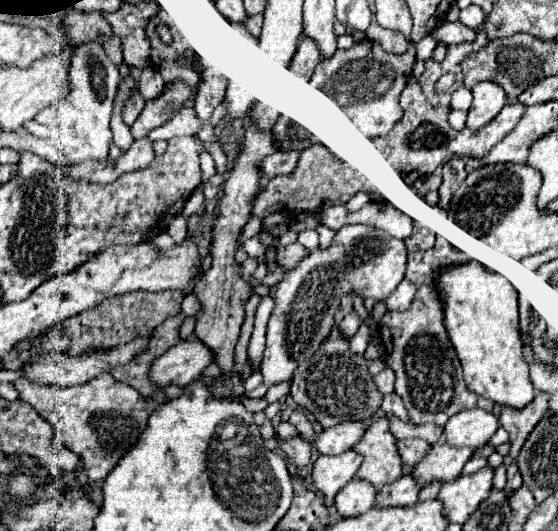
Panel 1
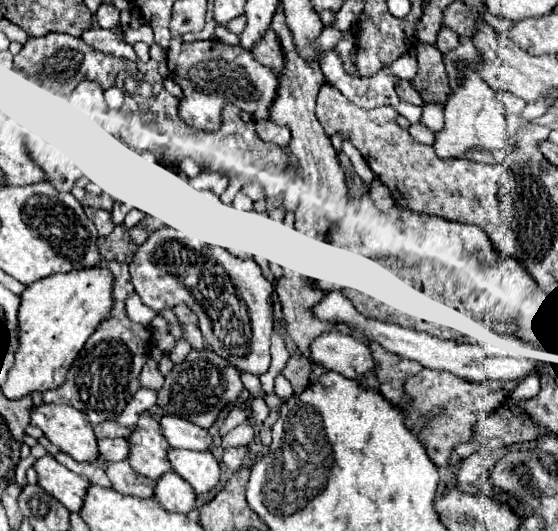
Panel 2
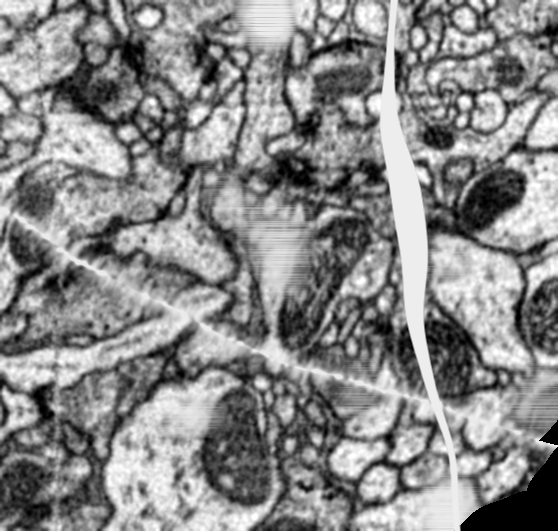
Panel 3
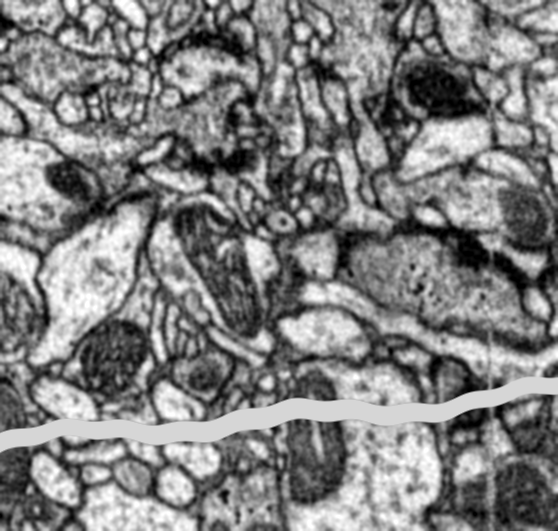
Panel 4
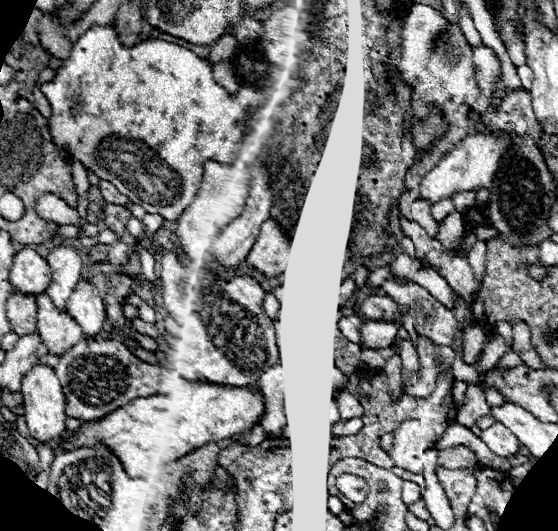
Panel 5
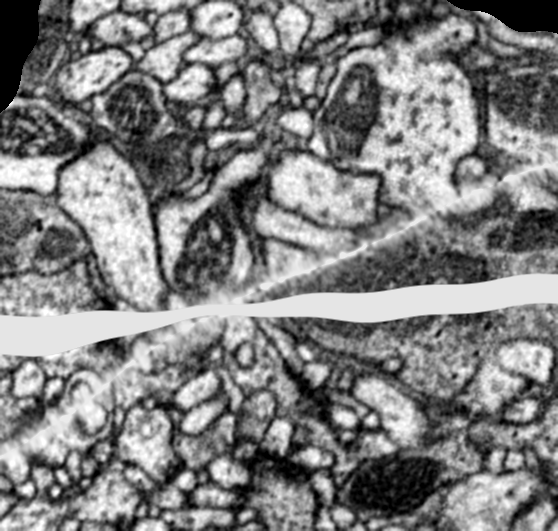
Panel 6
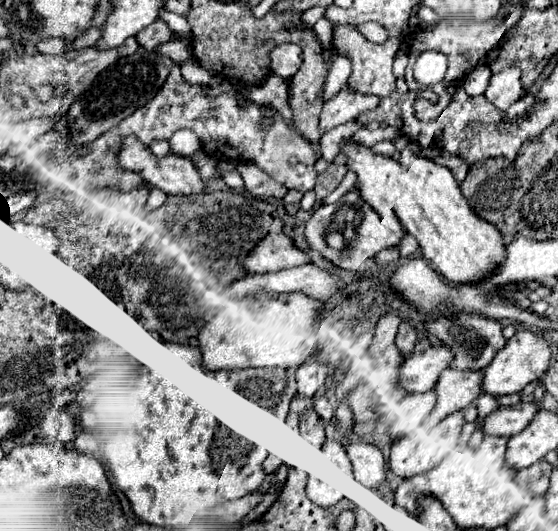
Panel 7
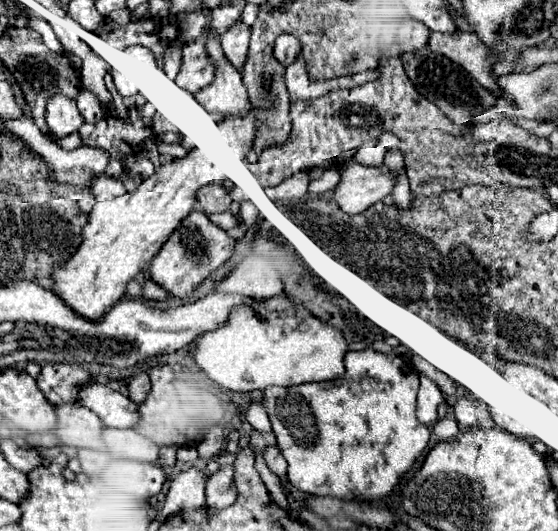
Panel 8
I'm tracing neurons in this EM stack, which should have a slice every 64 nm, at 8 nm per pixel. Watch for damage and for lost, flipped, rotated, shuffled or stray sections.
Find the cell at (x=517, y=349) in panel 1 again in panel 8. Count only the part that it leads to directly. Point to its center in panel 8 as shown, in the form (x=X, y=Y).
(x=123, y=234)

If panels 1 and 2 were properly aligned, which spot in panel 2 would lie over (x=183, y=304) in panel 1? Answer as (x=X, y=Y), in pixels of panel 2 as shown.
(x=348, y=299)

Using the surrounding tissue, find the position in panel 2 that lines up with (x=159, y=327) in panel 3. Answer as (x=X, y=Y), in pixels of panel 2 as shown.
(x=384, y=330)

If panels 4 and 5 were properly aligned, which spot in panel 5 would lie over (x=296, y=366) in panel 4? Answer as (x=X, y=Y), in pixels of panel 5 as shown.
(x=173, y=212)

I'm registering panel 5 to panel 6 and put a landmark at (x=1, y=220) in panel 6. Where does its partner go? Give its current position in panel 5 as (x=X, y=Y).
(x=170, y=525)

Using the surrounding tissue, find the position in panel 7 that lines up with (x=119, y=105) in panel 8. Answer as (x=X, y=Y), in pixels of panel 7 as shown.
(x=437, y=91)

